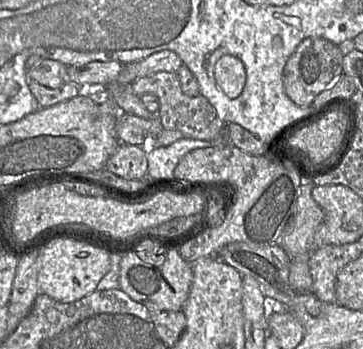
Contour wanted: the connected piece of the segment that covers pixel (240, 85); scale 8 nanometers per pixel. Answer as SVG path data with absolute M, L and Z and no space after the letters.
M232 55L223 56L216 62L214 76L219 89L230 99L238 98L246 85L245 66Z

